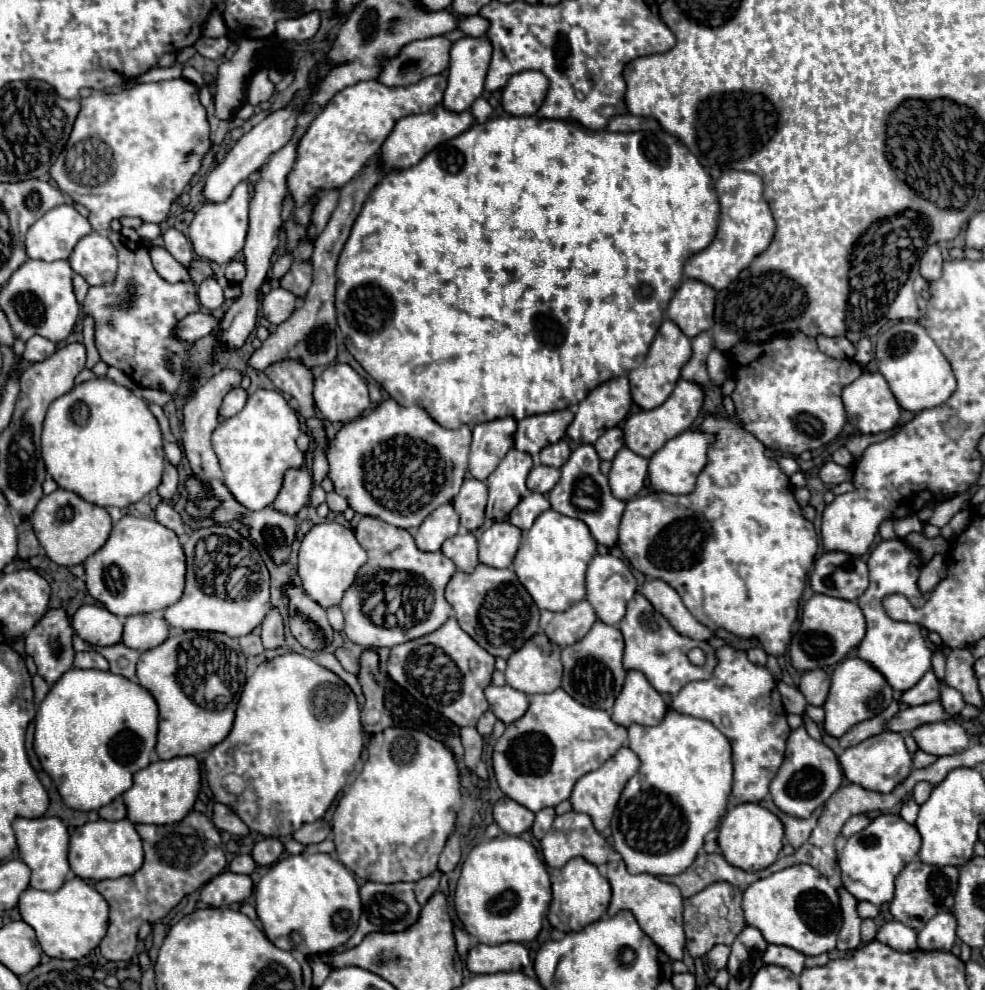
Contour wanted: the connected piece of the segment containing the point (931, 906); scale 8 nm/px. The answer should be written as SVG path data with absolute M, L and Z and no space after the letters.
M921 860L909 862L895 880L895 898L889 906L893 918L913 930L921 930L921 926L925 926L925 922L929 922L935 914L949 912L953 908L957 876L959 870L955 866L929 866Z

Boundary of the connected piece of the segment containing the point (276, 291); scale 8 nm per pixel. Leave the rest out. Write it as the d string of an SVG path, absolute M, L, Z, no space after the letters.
M273 288L261 300L261 308L263 308L265 318L275 326L285 322L293 314L295 306L297 306L297 296L285 288Z

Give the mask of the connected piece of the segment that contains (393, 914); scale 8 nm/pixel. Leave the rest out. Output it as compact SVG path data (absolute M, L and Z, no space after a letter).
M365 882L359 890L361 894L361 902L363 902L363 914L359 920L359 926L353 934L353 938L349 938L349 942L345 946L339 946L335 950L335 954L345 952L353 946L357 946L369 932L401 932L405 928L409 928L417 916L419 916L419 902L415 900L413 894L413 882L397 882L397 884L379 884L379 882Z

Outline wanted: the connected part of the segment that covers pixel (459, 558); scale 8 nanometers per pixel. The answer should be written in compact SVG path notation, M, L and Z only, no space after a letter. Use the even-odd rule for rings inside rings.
M463 532L463 534L457 534L457 536L449 538L443 544L441 550L447 558L453 560L453 564L461 572L471 574L475 570L475 566L479 564L479 560L477 560L477 540L471 532Z

